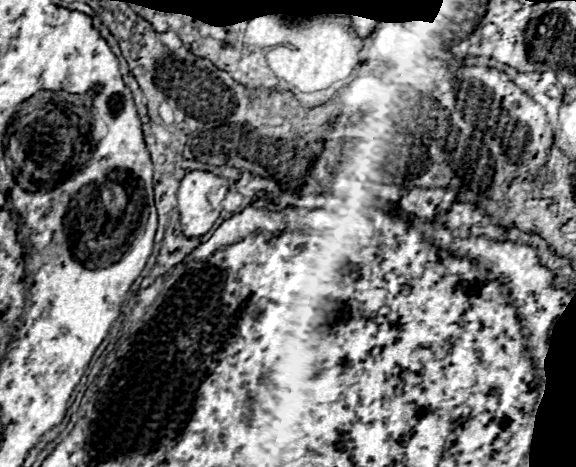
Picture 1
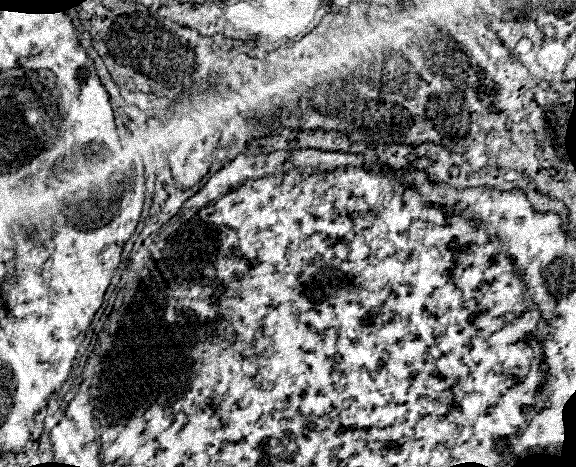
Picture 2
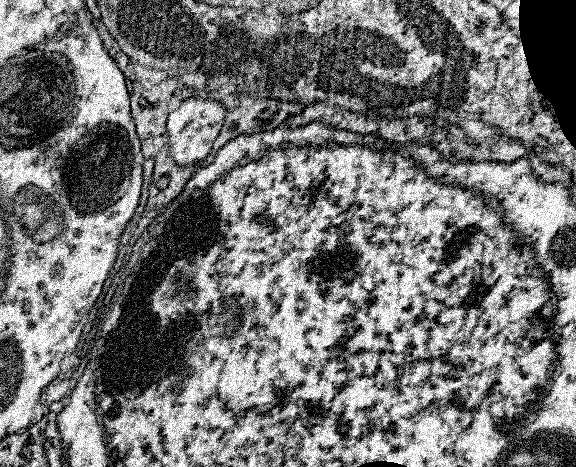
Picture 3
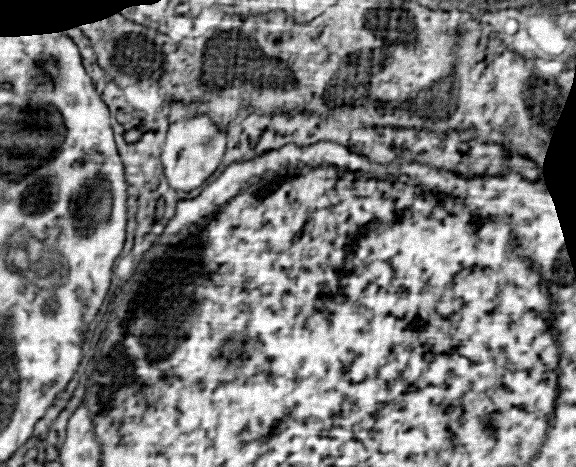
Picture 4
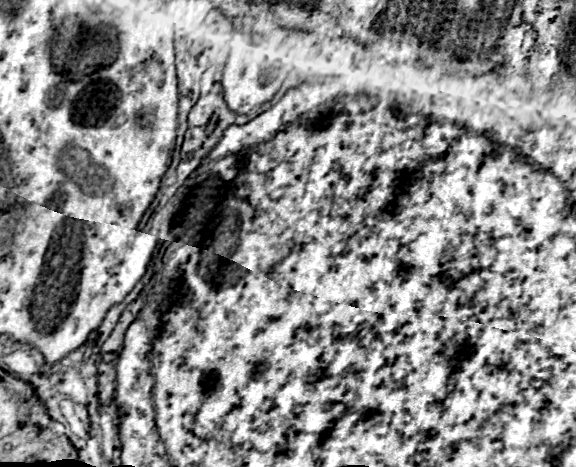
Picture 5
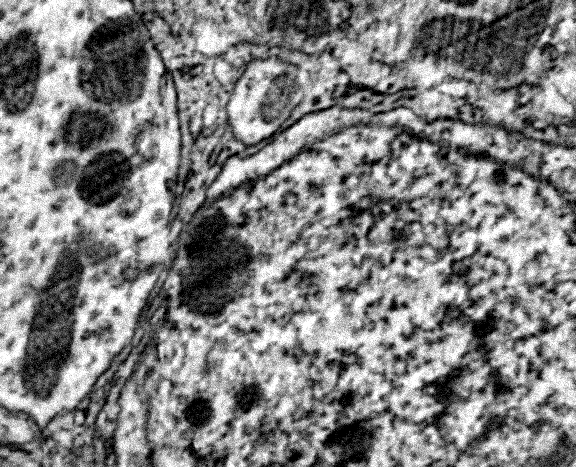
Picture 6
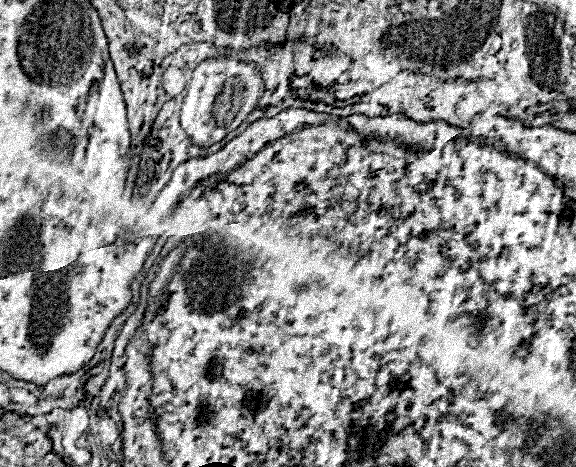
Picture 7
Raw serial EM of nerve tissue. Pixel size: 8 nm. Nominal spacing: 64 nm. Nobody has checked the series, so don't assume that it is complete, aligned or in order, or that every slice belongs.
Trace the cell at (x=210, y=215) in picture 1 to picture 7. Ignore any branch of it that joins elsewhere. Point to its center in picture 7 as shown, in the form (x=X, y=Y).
(x=224, y=92)

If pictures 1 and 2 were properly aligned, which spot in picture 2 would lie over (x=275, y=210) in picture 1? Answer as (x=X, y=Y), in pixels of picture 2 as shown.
(x=265, y=160)

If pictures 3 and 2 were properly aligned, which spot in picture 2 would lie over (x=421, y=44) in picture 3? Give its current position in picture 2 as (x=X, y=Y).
(x=422, y=61)

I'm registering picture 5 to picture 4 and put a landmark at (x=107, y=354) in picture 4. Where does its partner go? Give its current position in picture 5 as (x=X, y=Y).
(x=169, y=278)

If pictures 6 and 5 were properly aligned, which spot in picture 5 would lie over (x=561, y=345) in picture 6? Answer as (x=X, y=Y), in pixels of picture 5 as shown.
(x=548, y=322)

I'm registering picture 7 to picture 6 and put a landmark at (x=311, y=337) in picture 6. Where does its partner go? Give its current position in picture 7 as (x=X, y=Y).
(x=316, y=340)

